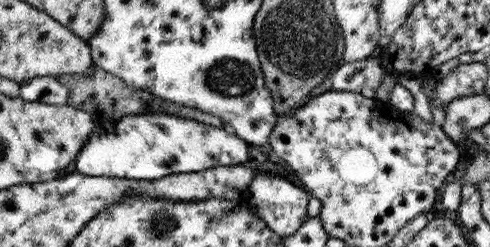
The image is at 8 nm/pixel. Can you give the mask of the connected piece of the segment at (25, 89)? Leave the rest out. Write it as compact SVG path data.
M39 76L18 83L19 98L23 101L37 101L45 104L65 104L69 89L59 84L57 76Z

